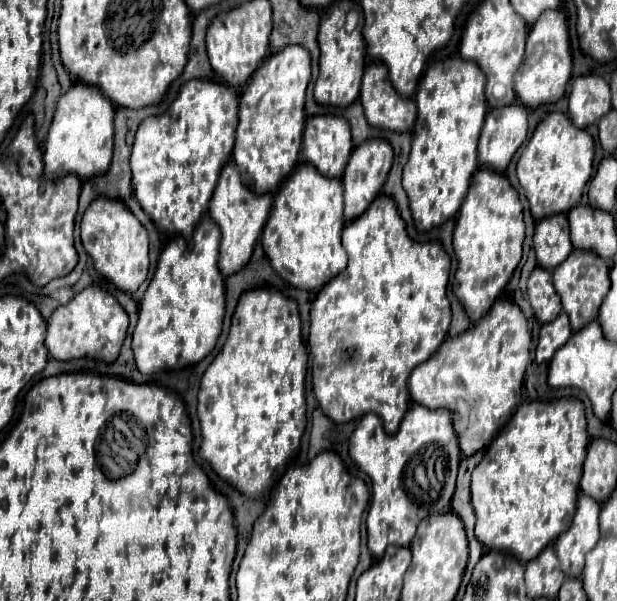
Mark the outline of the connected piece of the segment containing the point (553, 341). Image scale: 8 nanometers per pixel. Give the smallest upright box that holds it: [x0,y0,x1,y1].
[537,312,571,362]

